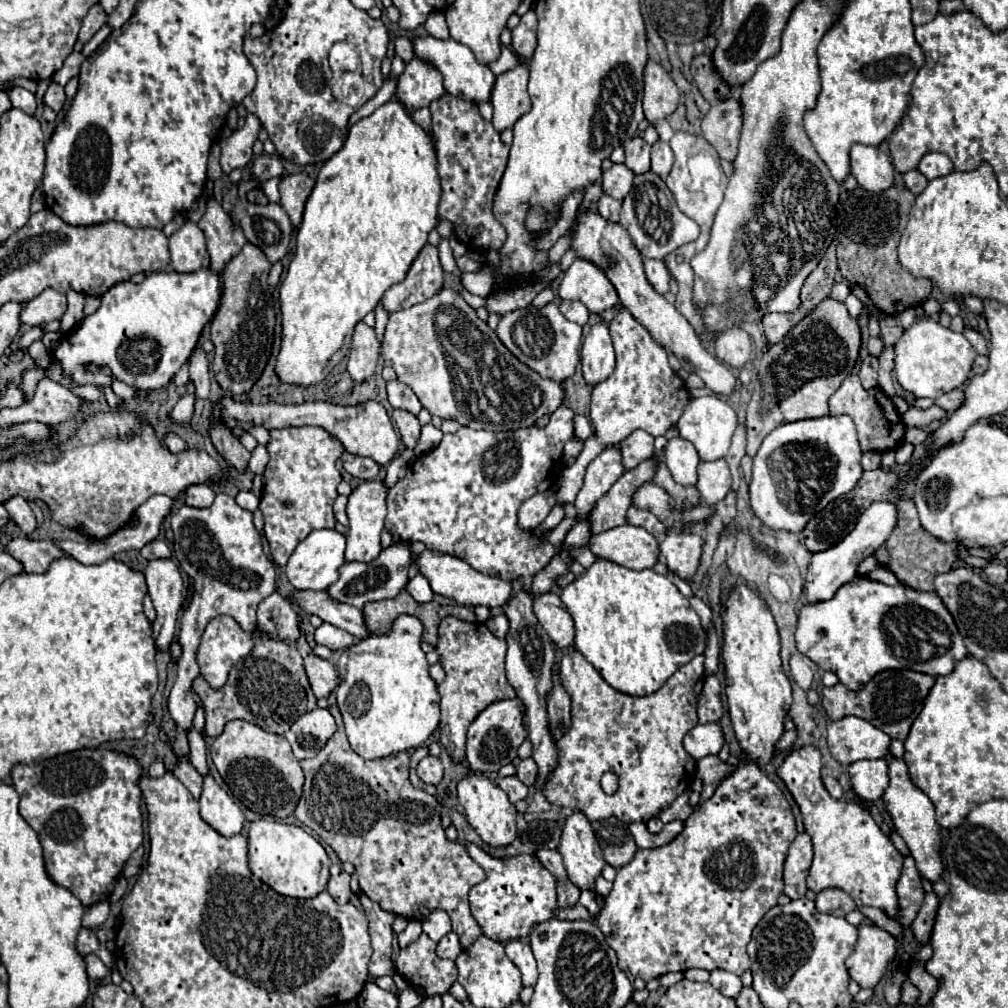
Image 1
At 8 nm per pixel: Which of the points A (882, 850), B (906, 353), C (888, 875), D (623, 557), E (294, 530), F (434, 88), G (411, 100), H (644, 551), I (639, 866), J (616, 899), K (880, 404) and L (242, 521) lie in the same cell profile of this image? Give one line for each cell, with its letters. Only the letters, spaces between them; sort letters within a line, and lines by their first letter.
A C
B
D H
E
F G
I J
K
L

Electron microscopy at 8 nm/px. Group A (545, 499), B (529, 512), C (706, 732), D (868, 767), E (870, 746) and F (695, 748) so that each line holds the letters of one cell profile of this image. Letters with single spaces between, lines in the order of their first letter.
A B
C F
D
E

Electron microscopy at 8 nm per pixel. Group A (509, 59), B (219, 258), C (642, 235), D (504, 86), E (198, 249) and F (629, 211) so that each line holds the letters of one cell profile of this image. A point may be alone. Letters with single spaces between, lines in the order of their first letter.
A
B
C F
D
E

